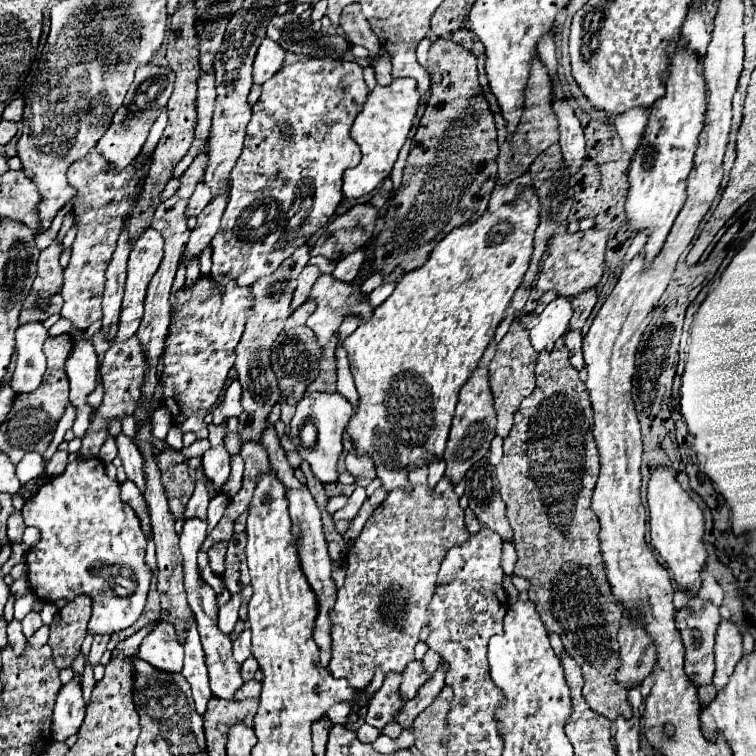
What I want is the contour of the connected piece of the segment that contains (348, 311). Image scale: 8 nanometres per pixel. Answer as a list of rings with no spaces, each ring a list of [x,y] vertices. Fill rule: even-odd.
[[[322,275],[312,287],[312,299],[318,303],[318,309],[308,319],[308,327],[316,333],[318,343],[322,347],[328,345],[328,339],[338,333],[344,317],[356,315],[360,319],[368,319],[374,307],[368,297],[354,285],[342,283],[332,275]]]

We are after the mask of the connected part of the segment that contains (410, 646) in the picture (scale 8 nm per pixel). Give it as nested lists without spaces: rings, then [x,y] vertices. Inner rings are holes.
[[[428,467],[410,471],[410,481],[414,485],[412,495],[406,493],[404,489],[392,491],[384,499],[384,503],[368,517],[360,537],[346,555],[348,563],[346,585],[338,589],[338,599],[334,611],[330,613],[332,619],[330,671],[332,675],[336,675],[336,679],[348,679],[348,683],[352,683],[352,687],[356,689],[364,689],[372,683],[376,667],[382,667],[384,675],[402,673],[406,663],[414,661],[414,647],[418,643],[420,629],[428,621],[426,605],[434,595],[440,563],[444,561],[448,549],[468,541],[470,537],[464,523],[464,511],[458,503],[460,497],[454,493],[454,485],[450,483],[450,479],[442,477],[434,493],[430,493],[426,477]]]

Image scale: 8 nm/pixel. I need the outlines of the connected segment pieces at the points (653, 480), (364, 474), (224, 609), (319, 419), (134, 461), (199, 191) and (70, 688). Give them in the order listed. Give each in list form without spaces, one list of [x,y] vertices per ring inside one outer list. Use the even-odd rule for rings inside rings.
[[[660,467],[652,473],[648,483],[648,507],[650,507],[650,537],[652,547],[658,551],[666,567],[672,571],[678,591],[688,591],[696,595],[700,591],[700,573],[706,565],[704,547],[704,515],[698,503],[694,503],[688,493],[678,485],[674,473]]]
[[[348,453],[346,455],[346,469],[356,481],[372,481],[376,477],[374,463],[368,455],[358,457],[356,453]]]
[[[240,593],[232,595],[232,601],[228,601],[226,605],[220,607],[220,617],[218,617],[218,625],[220,629],[230,635],[236,621],[238,621],[238,609],[240,609]]]
[[[310,393],[310,395],[304,395],[304,399],[296,405],[296,413],[290,423],[290,439],[298,447],[300,457],[310,463],[314,475],[322,483],[334,483],[338,479],[336,463],[342,453],[342,437],[344,437],[344,429],[348,425],[348,419],[350,419],[348,417],[348,401],[340,393]],[[306,423],[314,425],[316,433],[318,433],[316,443],[312,447],[304,447],[302,439],[300,439],[300,431]]]
[[[118,435],[116,443],[118,443],[118,457],[122,459],[122,465],[126,469],[126,477],[134,481],[136,487],[144,493],[144,457],[140,455],[140,449],[126,435]]]
[[[200,181],[200,183],[196,185],[194,195],[192,195],[192,197],[190,197],[190,201],[188,201],[186,217],[196,217],[196,215],[200,215],[200,211],[210,203],[210,199],[212,199],[210,189],[206,187],[206,183],[204,183],[204,181]]]
[[[78,677],[60,689],[60,695],[54,705],[52,715],[52,739],[66,741],[70,735],[76,735],[86,715],[86,705],[82,699],[82,687]]]

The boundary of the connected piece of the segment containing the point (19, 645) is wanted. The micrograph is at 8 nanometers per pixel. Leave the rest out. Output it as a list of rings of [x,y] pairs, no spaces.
[[[10,621],[8,623],[8,641],[10,641],[10,645],[12,645],[12,649],[20,655],[20,651],[24,651],[24,647],[26,647],[26,637],[24,637],[24,633],[22,633],[22,627],[20,627],[20,621]]]

